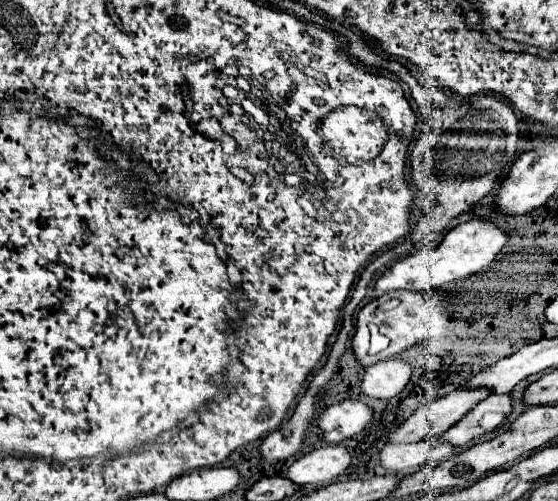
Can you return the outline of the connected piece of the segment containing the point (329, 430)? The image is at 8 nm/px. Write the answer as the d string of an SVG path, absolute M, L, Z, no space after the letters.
M347 399L325 409L317 419L319 437L331 443L341 443L361 433L373 419L373 409L361 399Z

